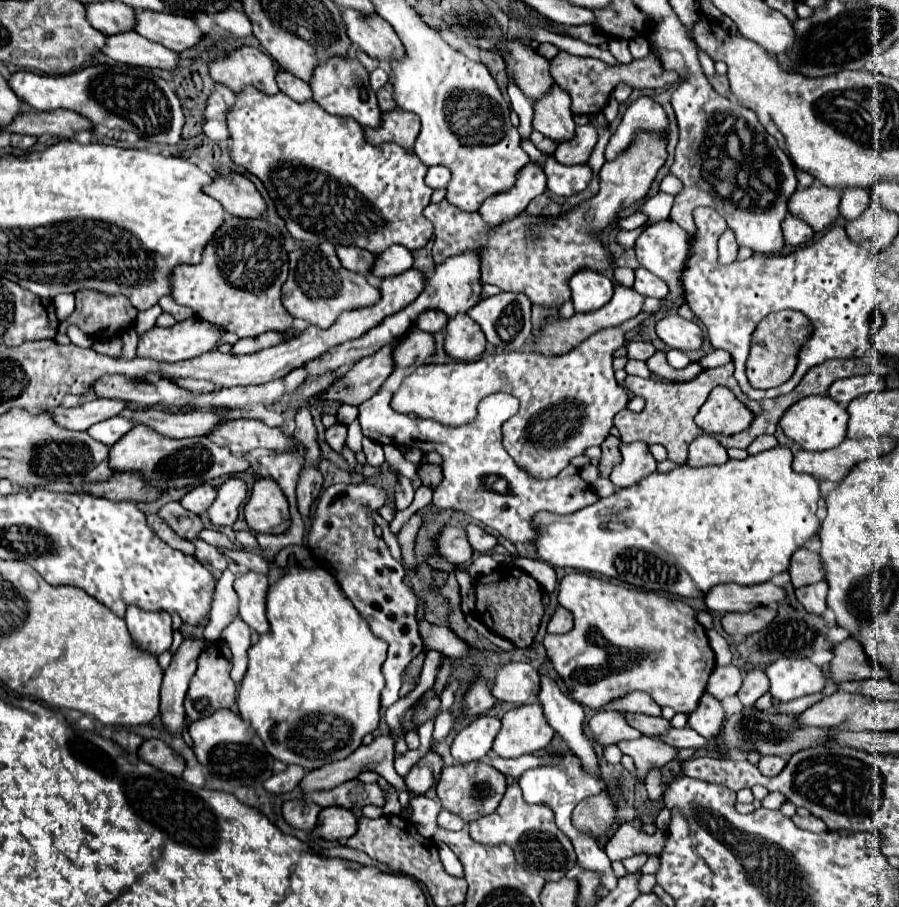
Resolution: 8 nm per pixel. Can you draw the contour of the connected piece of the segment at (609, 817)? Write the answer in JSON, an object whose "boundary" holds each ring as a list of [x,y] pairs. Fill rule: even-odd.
{"boundary":[[[608,792],[582,800],[582,804],[576,806],[574,810],[574,826],[584,832],[592,832],[596,838],[610,830],[612,820],[614,820],[614,806],[610,802]]]}

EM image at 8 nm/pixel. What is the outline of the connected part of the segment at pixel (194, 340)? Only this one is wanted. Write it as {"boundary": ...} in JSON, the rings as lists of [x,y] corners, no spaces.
{"boundary":[[[190,318],[184,322],[176,322],[170,328],[160,328],[154,326],[148,332],[144,332],[140,336],[140,344],[138,344],[138,356],[140,358],[152,358],[156,362],[178,362],[178,360],[188,360],[194,356],[200,356],[204,352],[210,352],[216,348],[218,338],[222,336],[222,330],[206,320],[200,318]]]}

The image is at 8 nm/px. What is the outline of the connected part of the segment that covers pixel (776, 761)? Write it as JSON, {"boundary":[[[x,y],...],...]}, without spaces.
{"boundary":[[[762,756],[760,764],[758,764],[758,768],[764,776],[776,776],[782,772],[784,766],[786,766],[786,760],[778,758],[778,756]]]}

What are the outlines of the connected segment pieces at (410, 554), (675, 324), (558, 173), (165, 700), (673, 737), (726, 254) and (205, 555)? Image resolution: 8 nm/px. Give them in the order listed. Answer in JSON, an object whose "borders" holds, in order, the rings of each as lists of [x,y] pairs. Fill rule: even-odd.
{"borders":[[[[414,514],[414,516],[410,516],[408,522],[404,522],[404,526],[398,532],[398,544],[402,548],[404,564],[406,564],[406,568],[410,568],[414,572],[418,568],[416,566],[416,556],[414,556],[414,544],[416,544],[416,536],[418,536],[416,532],[418,532],[420,524],[422,524],[422,518],[418,514]]],[[[670,312],[656,322],[656,334],[670,348],[684,350],[684,352],[700,350],[702,340],[704,340],[700,326],[692,320],[678,316],[676,312]]],[[[530,140],[522,142],[522,148],[528,152],[528,156],[532,158],[532,162],[542,164],[544,166],[544,174],[546,174],[546,184],[548,190],[556,196],[574,196],[582,190],[586,190],[592,172],[590,166],[562,166],[560,162],[556,162],[552,156],[542,154]]],[[[186,638],[176,654],[172,656],[170,666],[164,670],[164,680],[160,688],[160,710],[162,722],[172,732],[178,734],[184,728],[184,694],[188,692],[188,682],[196,672],[198,656],[204,650],[204,642],[198,638]]],[[[686,726],[686,728],[670,728],[670,730],[666,730],[666,734],[660,734],[660,736],[656,736],[658,740],[662,740],[664,744],[668,744],[668,746],[674,746],[674,748],[704,748],[704,746],[708,746],[708,742],[706,742],[706,738],[702,738],[700,734],[696,734],[690,726]]],[[[730,228],[718,240],[718,254],[720,254],[720,258],[718,258],[720,264],[730,264],[738,256],[738,244],[736,244],[734,232]]],[[[196,540],[194,544],[196,544],[196,558],[198,558],[198,562],[210,564],[210,566],[214,566],[220,572],[224,572],[228,568],[228,560],[224,558],[224,554],[218,552],[216,546],[206,544],[204,540]]]]}

